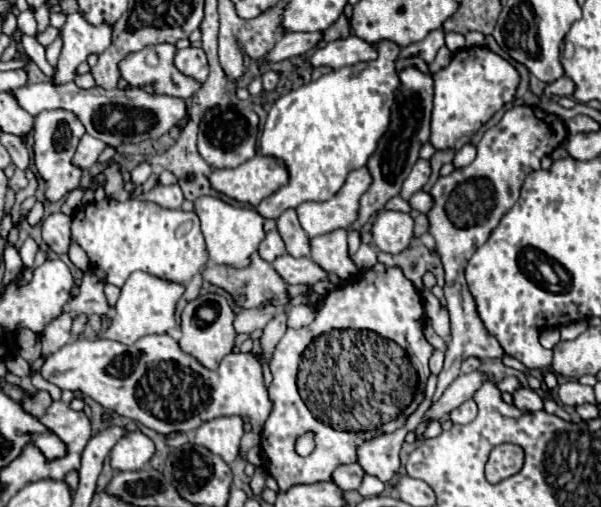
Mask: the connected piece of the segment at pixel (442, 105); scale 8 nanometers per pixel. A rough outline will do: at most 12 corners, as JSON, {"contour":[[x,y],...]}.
{"contour":[[463,48],[433,74],[431,144],[461,150],[515,98],[519,72]]}

